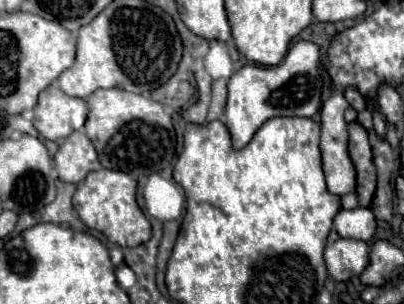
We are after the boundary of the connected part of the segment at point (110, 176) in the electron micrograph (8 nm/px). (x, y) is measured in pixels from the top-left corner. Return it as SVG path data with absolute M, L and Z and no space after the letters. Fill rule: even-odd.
M96 170L86 176L74 194L74 208L80 220L94 230L100 230L110 242L120 246L138 246L150 240L150 222L136 202L136 180L118 170Z

